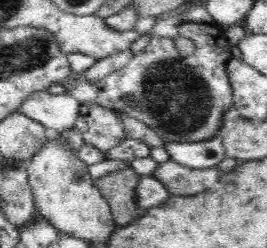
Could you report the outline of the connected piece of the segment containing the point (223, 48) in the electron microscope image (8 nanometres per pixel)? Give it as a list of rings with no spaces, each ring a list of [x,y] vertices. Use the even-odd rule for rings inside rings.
[[[181,24],[179,35],[198,44],[198,51],[186,57],[172,47],[172,39],[152,39],[144,52],[133,55],[122,69],[109,73],[97,82],[84,78],[64,82],[68,94],[82,104],[98,104],[144,122],[164,139],[165,143],[204,141],[221,127],[223,114],[233,105],[233,89],[227,74],[232,45],[226,34],[213,24]],[[131,97],[137,105],[130,108],[124,99]]]

